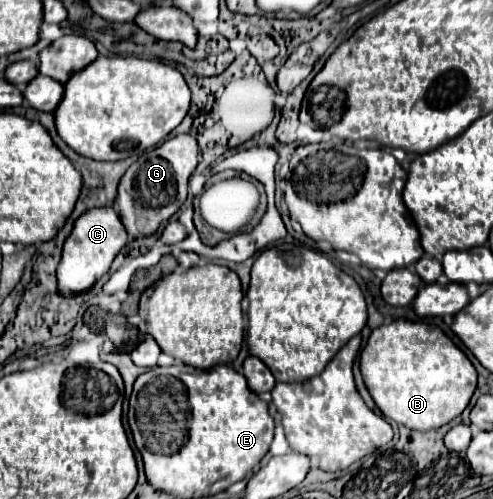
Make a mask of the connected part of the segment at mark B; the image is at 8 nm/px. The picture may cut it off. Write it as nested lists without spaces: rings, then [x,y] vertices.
[[[398,319],[372,331],[360,355],[364,383],[386,419],[428,431],[456,419],[476,389],[476,369],[466,353],[436,325]]]

